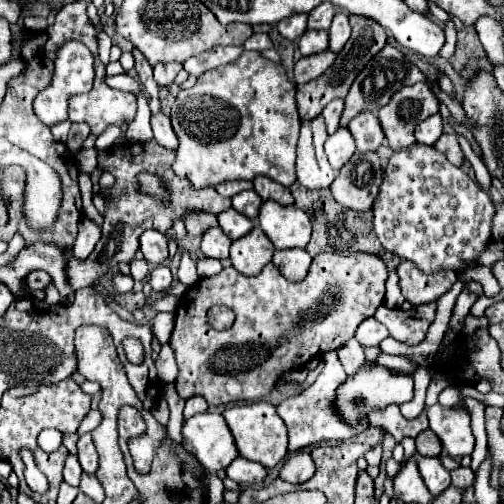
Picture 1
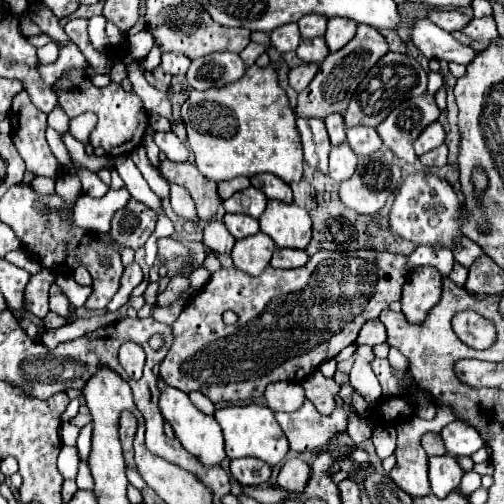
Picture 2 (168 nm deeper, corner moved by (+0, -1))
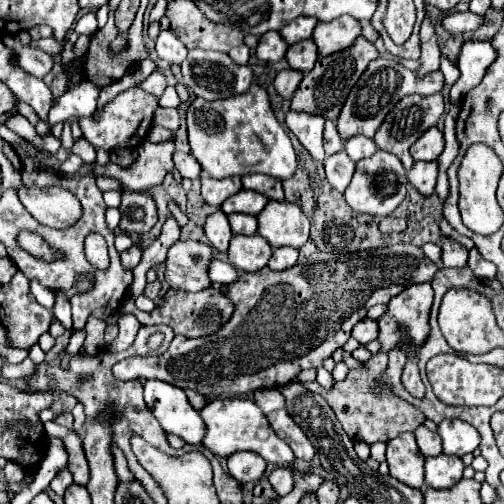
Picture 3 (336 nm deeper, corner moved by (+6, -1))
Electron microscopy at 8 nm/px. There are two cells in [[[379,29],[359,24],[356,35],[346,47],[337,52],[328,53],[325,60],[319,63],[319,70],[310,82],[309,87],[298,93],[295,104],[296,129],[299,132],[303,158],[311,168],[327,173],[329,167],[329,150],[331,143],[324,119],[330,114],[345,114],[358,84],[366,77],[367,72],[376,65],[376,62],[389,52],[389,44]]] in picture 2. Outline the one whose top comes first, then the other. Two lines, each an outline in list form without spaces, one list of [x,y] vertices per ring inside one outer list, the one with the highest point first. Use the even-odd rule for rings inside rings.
[[[359,24],[356,35],[346,47],[337,52],[328,53],[325,60],[319,63],[319,70],[310,82],[309,87],[298,93],[295,104],[295,117],[325,119],[330,114],[345,114],[358,84],[366,77],[367,72],[376,65],[376,62],[389,52],[389,44],[379,29]]]
[[[296,117],[295,122],[303,147],[305,163],[319,172],[327,173],[331,143],[324,119]]]

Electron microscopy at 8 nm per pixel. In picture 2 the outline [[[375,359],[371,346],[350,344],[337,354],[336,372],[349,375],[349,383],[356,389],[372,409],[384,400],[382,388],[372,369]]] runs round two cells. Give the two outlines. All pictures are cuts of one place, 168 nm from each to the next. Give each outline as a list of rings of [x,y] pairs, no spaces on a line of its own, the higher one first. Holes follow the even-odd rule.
[[[354,343],[354,345],[350,344],[350,346],[343,348],[340,353],[337,354],[336,372],[338,371],[349,375],[357,356],[356,349],[356,343]]]
[[[356,343],[356,359],[349,372],[349,383],[356,389],[372,409],[384,400],[382,388],[372,369],[375,359],[371,346]]]

